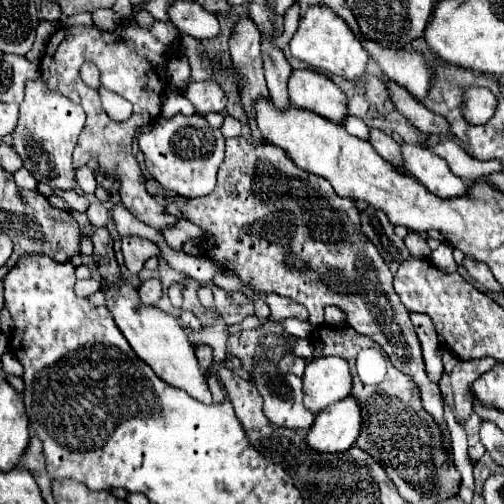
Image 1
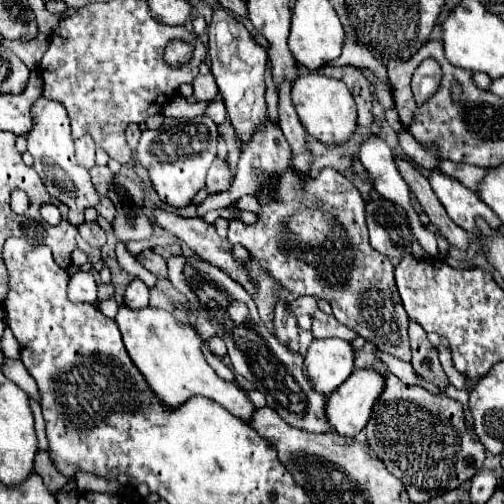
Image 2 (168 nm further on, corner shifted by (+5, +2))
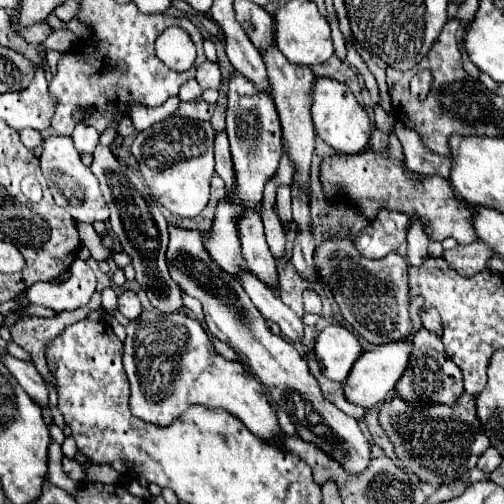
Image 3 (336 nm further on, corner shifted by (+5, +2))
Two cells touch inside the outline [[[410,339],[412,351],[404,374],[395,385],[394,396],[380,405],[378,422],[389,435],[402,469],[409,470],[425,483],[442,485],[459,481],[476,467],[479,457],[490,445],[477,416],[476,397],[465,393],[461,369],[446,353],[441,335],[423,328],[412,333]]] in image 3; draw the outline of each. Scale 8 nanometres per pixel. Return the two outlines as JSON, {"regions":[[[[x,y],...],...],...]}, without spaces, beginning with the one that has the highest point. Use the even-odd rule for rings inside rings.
{"regions":[[[[423,328],[412,333],[410,339],[412,351],[404,374],[395,385],[394,395],[409,403],[455,405],[465,393],[464,378],[459,366],[446,353],[441,335]]],[[[463,393],[453,406],[444,404],[424,405],[424,403],[409,403],[394,395],[380,405],[378,422],[389,435],[400,467],[415,474],[419,480],[437,485],[447,484],[451,481],[459,481],[465,478],[468,471],[476,467],[481,454],[489,448],[490,440],[482,430],[481,421],[477,416],[476,397]]]]}

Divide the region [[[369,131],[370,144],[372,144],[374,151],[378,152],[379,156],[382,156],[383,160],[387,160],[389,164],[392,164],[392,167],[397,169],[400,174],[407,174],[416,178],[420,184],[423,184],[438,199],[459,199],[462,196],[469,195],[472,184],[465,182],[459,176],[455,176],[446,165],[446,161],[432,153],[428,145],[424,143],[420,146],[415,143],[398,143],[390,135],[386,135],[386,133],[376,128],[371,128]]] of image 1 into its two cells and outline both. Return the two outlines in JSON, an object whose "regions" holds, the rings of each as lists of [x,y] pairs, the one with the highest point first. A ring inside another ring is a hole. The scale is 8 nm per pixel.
{"regions":[[[[371,128],[369,131],[369,141],[374,151],[378,152],[378,155],[382,156],[383,160],[387,160],[389,164],[392,164],[392,167],[397,169],[397,172],[410,175],[410,171],[406,170],[403,162],[401,143],[396,142],[390,135],[386,135],[386,133],[376,128]]],[[[401,143],[403,162],[410,175],[438,199],[459,199],[469,195],[471,183],[455,176],[446,161],[432,153],[428,145]]]]}

